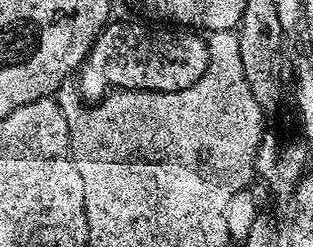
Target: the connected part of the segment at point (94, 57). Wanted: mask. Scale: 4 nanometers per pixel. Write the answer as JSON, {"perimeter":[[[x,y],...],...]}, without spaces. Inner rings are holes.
{"perimeter":[[[116,21],[104,26],[104,30],[96,37],[96,42],[88,51],[88,56],[84,59],[84,64],[78,70],[78,92],[81,98],[87,99],[89,102],[96,103],[101,100],[109,92],[117,89],[150,89],[154,93],[173,93],[174,91],[182,91],[186,87],[190,87],[194,83],[198,83],[198,79],[202,79],[202,75],[206,71],[206,63],[208,62],[208,43],[207,40],[199,32],[181,31],[176,27],[168,27],[172,29],[151,29],[148,25],[139,25],[136,21]]]}

